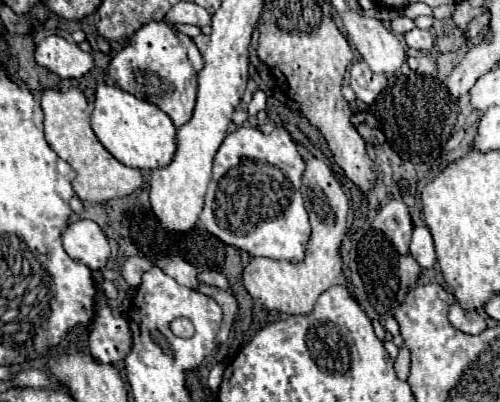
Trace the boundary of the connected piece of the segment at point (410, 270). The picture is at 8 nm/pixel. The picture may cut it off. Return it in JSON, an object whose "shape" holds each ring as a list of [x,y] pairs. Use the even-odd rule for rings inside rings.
{"shape":[[[410,255],[400,257],[398,267],[400,267],[400,289],[408,289],[422,275],[422,269]]]}

